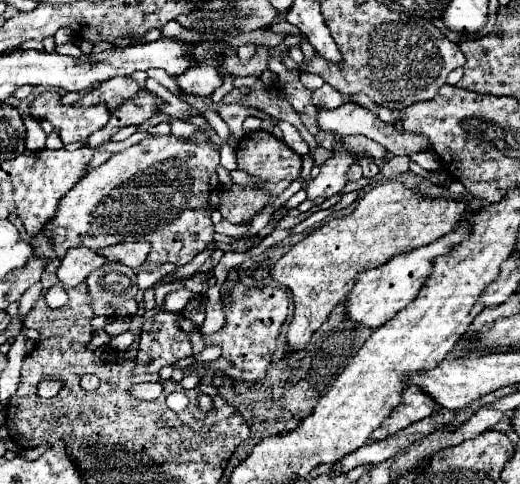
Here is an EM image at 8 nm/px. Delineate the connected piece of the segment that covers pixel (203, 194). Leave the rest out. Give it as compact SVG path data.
M205 130L193 134L191 138L193 138L193 140L189 140L189 138L183 140L183 138L177 138L177 136L173 136L173 134L171 134L171 136L151 136L151 138L145 138L143 142L139 142L139 144L135 144L135 146L123 150L123 152L113 154L105 164L101 164L99 168L95 168L95 170L91 170L87 176L83 176L83 178L75 184L75 188L69 190L69 194L59 200L55 216L53 216L53 218L43 226L43 230L41 230L41 232L47 236L47 240L53 244L57 258L61 260L61 258L65 256L65 252L71 250L71 248L81 248L81 246L85 246L85 248L91 248L91 250L101 250L101 248L107 248L107 246L113 246L113 244L119 244L119 242L141 242L141 240L145 240L145 242L151 244L149 262L153 262L153 264L171 262L171 264L175 264L175 266L181 266L181 264L191 262L199 252L203 252L203 250L213 242L213 234L215 234L215 232L213 232L213 222L211 222L211 212L217 210L217 204L219 204L219 180L217 180L217 172L215 172L217 166L219 166L219 152L211 146Z

